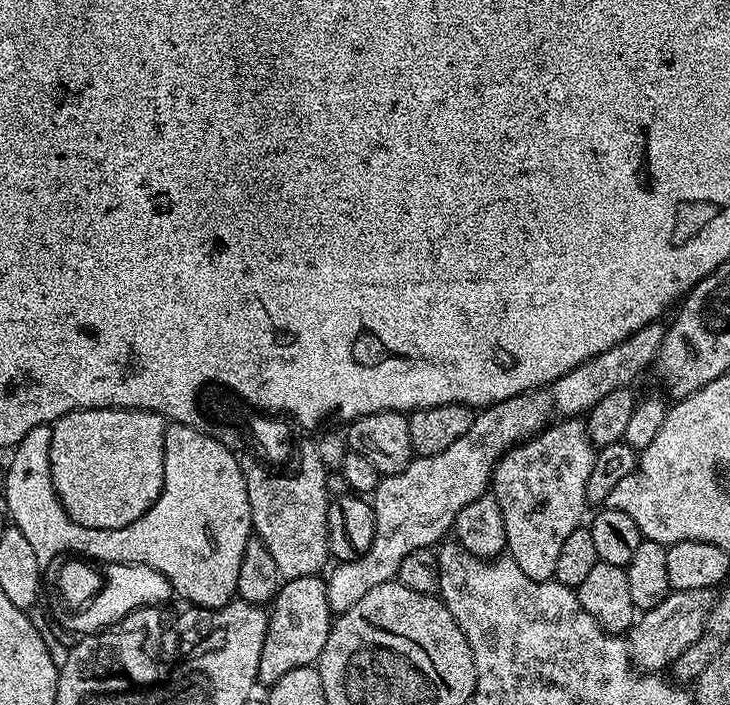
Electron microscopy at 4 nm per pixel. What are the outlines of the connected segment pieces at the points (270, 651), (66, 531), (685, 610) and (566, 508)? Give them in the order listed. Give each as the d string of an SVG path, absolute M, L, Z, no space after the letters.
M323 575L284 580L276 599L270 605L266 642L262 648L262 658L259 659L257 681L261 685L271 686L278 682L278 678L282 678L282 674L290 674L290 670L315 665L322 654L322 646L326 646L326 638L332 629L333 619L334 613L328 601L328 586Z
M169 423L165 430L165 482L157 501L137 521L120 529L88 529L67 516L60 504L59 494L52 485L50 470L51 427L39 424L26 438L11 449L12 461L4 476L2 498L8 507L11 523L30 541L34 554L41 562L51 562L56 556L75 554L89 561L105 560L105 565L145 564L158 570L168 579L173 593L184 602L198 608L223 608L236 596L238 572L248 537L253 535L250 498L240 469L237 453L222 446L220 440L210 438L185 424Z
M710 588L685 592L673 590L662 602L658 602L658 606L647 609L632 625L626 636L635 667L659 673L672 665L687 648L694 646L694 642L698 642L706 626L713 599L714 592Z
M561 418L548 425L544 431L533 436L523 444L509 448L496 462L492 470L491 495L495 496L502 510L502 522L506 526L506 552L518 570L526 578L551 580L556 575L558 554L562 551L562 542L568 535L581 527L584 507L589 503L586 498L586 482L590 482L590 470L594 470L594 458L597 449L592 443L588 425L580 418Z

